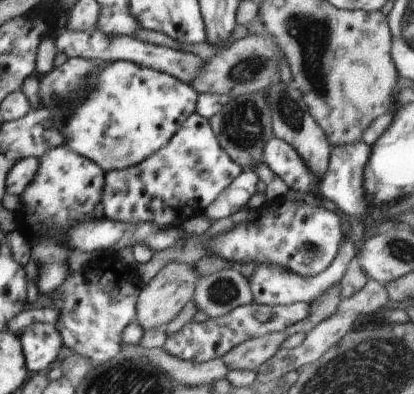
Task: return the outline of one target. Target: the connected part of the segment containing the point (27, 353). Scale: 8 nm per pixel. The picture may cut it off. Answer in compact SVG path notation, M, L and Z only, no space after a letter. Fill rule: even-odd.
M34 322L20 332L25 364L31 374L39 373L55 361L61 348L64 348L60 332L54 324Z

